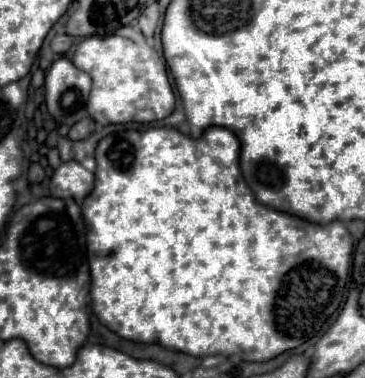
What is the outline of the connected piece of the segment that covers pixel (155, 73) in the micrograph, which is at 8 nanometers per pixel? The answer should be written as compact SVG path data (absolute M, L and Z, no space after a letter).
M121 27L113 35L89 37L81 41L71 61L81 71L87 71L93 79L87 111L101 125L149 123L165 119L175 109L175 97L167 77L165 59L147 45L143 33L135 27Z

